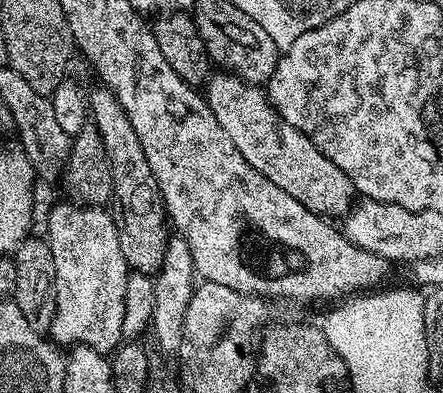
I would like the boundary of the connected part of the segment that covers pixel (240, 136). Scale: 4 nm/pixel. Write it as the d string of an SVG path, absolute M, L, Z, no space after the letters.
M221 70L210 75L203 95L209 102L211 114L215 114L215 122L223 126L235 150L239 150L239 154L243 154L247 163L255 166L263 178L271 178L279 190L287 190L295 202L326 218L344 217L353 207L355 189L351 178L347 178L347 174L339 170L339 166L335 166L335 162L331 162L331 158L327 158L327 154L323 154L307 134L295 130L291 122L280 116L264 87L249 84Z

